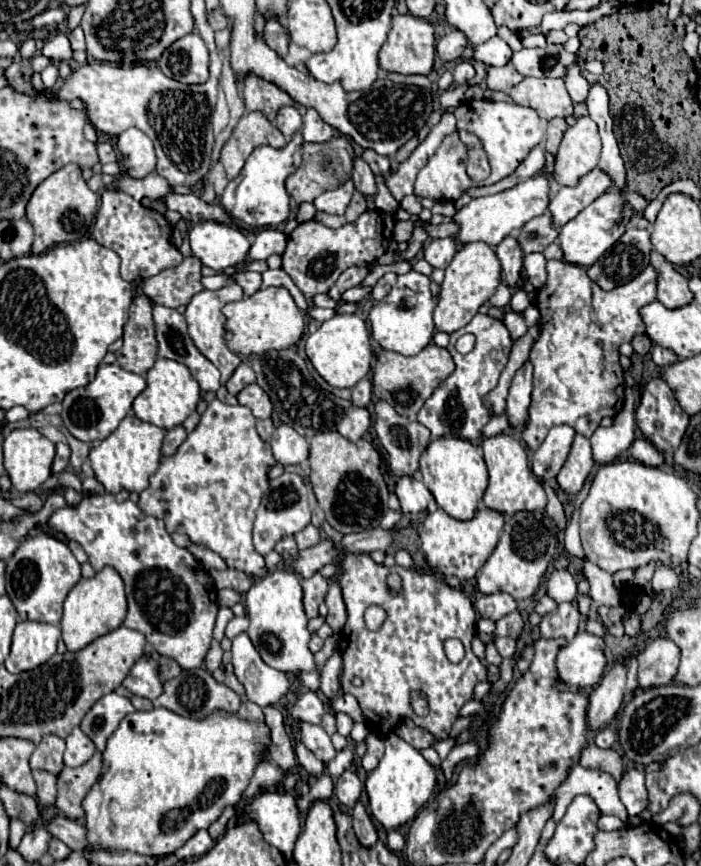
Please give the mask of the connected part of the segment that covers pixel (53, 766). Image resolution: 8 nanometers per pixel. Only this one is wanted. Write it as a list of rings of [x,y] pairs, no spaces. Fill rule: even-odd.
[[[46,735],[38,747],[34,749],[32,757],[30,757],[30,767],[32,769],[44,769],[50,773],[60,773],[64,763],[62,763],[62,753],[64,753],[66,745],[64,739],[58,735]]]

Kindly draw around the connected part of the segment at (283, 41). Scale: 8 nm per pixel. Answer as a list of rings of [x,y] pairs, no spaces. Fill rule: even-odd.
[[[274,17],[266,21],[262,37],[264,37],[264,41],[270,49],[274,49],[280,57],[286,57],[286,53],[288,53],[288,33]]]

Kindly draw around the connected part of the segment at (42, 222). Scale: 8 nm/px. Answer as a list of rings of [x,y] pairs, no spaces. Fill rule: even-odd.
[[[66,165],[58,171],[54,171],[48,179],[44,179],[36,191],[32,193],[26,215],[28,221],[34,227],[34,243],[32,243],[32,253],[40,255],[52,245],[58,243],[68,243],[68,241],[78,241],[88,235],[92,229],[94,217],[96,217],[96,207],[98,207],[98,195],[90,191],[86,181],[82,179],[82,171],[78,165]]]

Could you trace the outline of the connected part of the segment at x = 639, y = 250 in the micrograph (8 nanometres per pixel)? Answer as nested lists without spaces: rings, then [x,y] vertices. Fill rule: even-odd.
[[[628,229],[606,255],[588,267],[588,277],[610,291],[646,269],[650,265],[650,251],[650,233],[646,229]]]

